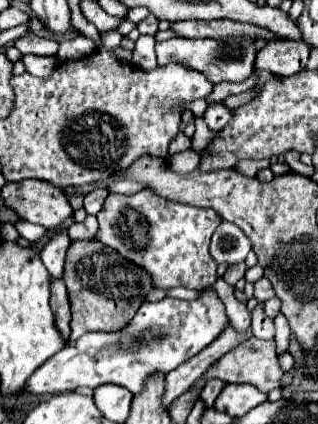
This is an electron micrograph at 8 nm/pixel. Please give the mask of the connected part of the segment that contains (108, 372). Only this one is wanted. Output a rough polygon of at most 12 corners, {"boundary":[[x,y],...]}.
{"boundary":[[211,288],[145,302],[117,334],[87,332],[27,394],[119,384],[137,394],[225,328]]}

